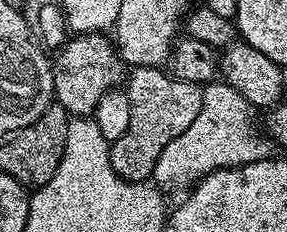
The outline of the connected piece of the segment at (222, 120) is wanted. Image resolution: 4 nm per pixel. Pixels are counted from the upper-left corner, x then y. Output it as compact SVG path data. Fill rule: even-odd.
M223 81L207 84L202 93L202 110L186 128L186 133L174 137L174 141L162 149L162 157L158 157L158 165L154 165L152 170L151 182L165 196L171 197L175 191L187 192L195 188L201 178L211 171L222 167L242 167L245 163L269 158L269 140L259 139L252 132L252 114L253 108L238 89Z

